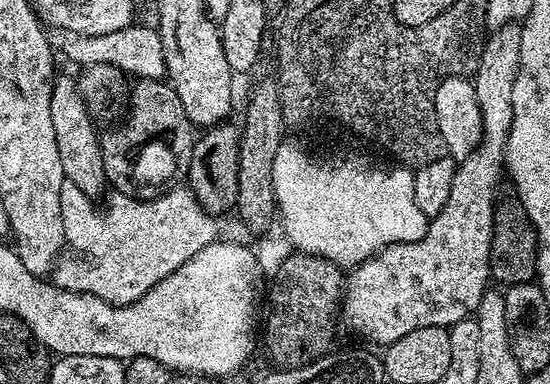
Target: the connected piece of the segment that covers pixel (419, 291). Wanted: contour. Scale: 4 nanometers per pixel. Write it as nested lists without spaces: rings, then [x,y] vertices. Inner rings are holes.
[[[514,22],[494,28],[486,35],[482,46],[482,60],[478,70],[471,77],[475,98],[481,111],[481,141],[469,157],[458,163],[455,174],[449,180],[449,193],[436,216],[429,221],[429,228],[415,242],[389,244],[386,248],[364,260],[348,273],[339,309],[340,319],[353,332],[366,336],[373,344],[388,346],[399,342],[403,334],[427,326],[449,328],[472,317],[477,311],[483,294],[490,287],[491,234],[493,233],[493,211],[499,199],[497,187],[503,180],[505,167],[505,144],[513,121],[513,95],[515,78],[519,78],[521,61],[521,24]]]

